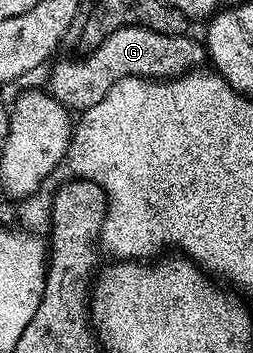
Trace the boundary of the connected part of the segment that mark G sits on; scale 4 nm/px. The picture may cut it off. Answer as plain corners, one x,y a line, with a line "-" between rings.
125,26
109,34
83,58
53,63
48,74
48,90
61,106
71,112
81,112
100,104
104,96
122,78
153,78
173,80
179,74
201,67
207,61
205,45
189,33
161,34
146,26

